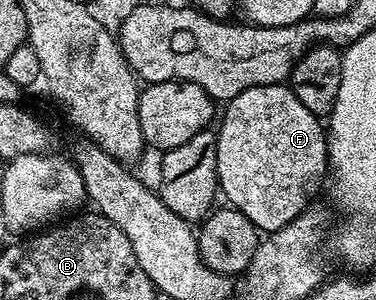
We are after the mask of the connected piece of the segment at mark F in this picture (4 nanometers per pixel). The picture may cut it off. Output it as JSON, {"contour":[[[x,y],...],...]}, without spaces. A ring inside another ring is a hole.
{"contour":[[[277,84],[274,86],[259,86],[258,88],[246,88],[246,92],[242,92],[238,96],[234,96],[223,107],[224,119],[221,120],[220,126],[216,130],[216,143],[218,144],[218,164],[216,165],[216,181],[218,190],[221,195],[228,197],[227,205],[233,210],[242,212],[242,216],[246,216],[261,232],[271,232],[278,228],[286,228],[286,224],[293,222],[299,214],[310,205],[313,205],[316,193],[320,190],[320,185],[325,185],[326,175],[330,170],[330,159],[328,156],[328,135],[326,126],[323,121],[314,113],[310,112],[310,108],[306,108],[306,104],[302,104],[302,100],[298,100],[298,96],[294,96],[291,85]]]}

